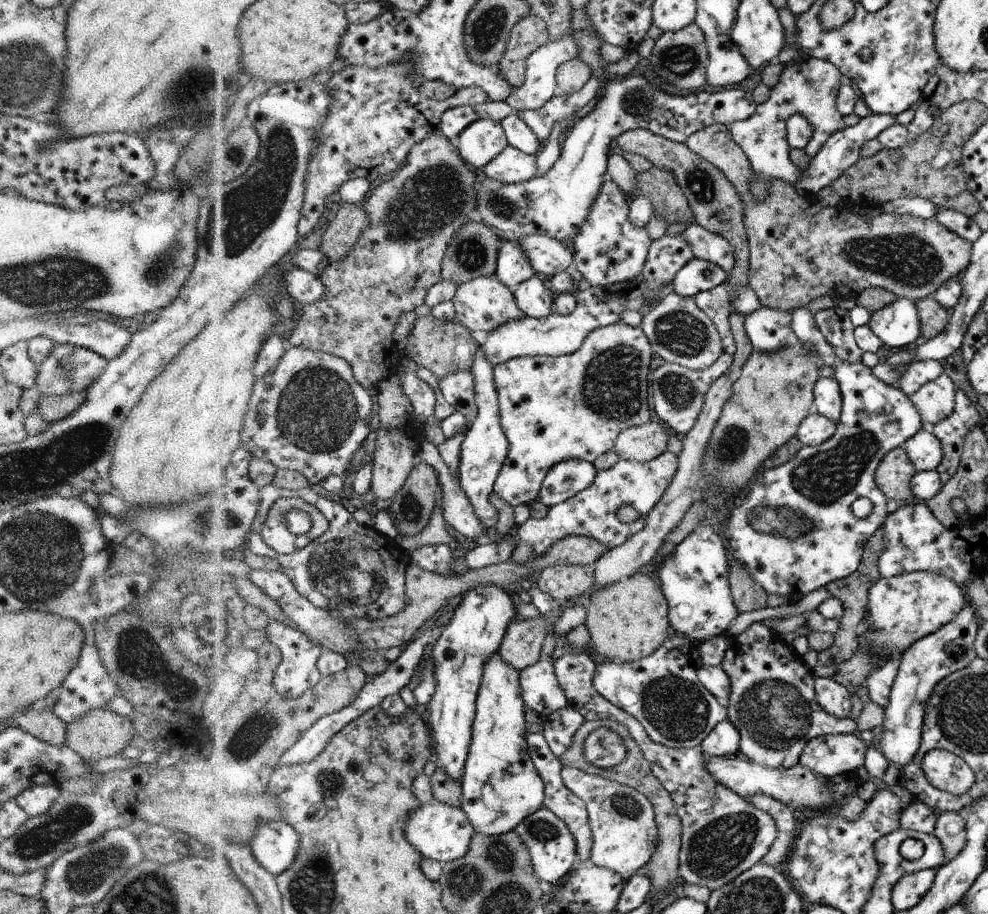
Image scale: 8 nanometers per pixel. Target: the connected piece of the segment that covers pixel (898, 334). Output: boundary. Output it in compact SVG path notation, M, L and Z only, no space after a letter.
M897 297L892 304L871 313L867 325L886 346L904 348L921 334L920 309L915 301Z

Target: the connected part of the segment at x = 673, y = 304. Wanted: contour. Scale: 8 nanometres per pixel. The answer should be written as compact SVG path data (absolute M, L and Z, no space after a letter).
M669 293L654 310L643 316L641 326L645 335L652 342L652 348L658 356L668 363L678 363L690 370L704 370L712 367L724 354L724 344L721 334L713 319L698 308L694 297Z

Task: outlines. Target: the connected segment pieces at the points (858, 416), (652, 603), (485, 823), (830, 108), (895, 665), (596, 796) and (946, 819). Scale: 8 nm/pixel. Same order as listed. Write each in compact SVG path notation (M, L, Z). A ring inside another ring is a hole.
M808 307L791 310L790 314L793 317L793 330L797 340L802 342L804 346L812 348L825 365L834 368L832 378L841 384L842 400L844 401L841 418L836 422L837 431L834 432L833 437L819 445L802 445L798 454L788 460L786 464L770 468L757 476L754 484L750 484L750 488L738 498L737 504L730 511L730 518L726 519L728 530L725 536L728 538L728 556L731 566L733 564L731 556L734 556L734 560L742 560L742 564L746 564L746 570L750 572L750 576L766 592L782 596L787 603L794 603L820 586L826 586L828 583L854 574L861 566L865 547L868 546L869 540L873 538L878 528L883 526L889 516L886 509L888 497L877 487L877 468L889 451L903 446L925 425L917 405L913 404L913 400L910 400L905 392L902 392L897 386L888 385L885 381L878 380L873 369L861 361L850 364L837 356L833 346L818 328L816 316L808 310ZM862 496L872 502L872 511L865 518L857 518L852 512L852 502L862 498ZM758 506L788 508L788 512L800 512L806 520L814 522L814 528L810 528L810 532L806 532L806 534L800 534L798 538L786 538L780 534L758 532L748 524L748 514Z
M634 572L631 576L620 579L606 588L598 588L589 594L585 603L587 609L586 628L592 638L592 648L599 659L616 662L634 662L652 652L665 643L670 620L668 620L668 604L650 575Z
M500 654L490 656L485 663L482 696L477 698L478 720L473 720L472 747L465 763L462 808L476 833L500 836L543 807L544 783L529 755L520 672Z
M811 57L802 62L792 62L783 66L778 84L771 89L765 103L759 104L754 114L746 120L726 124L733 133L733 139L744 149L750 164L746 170L753 176L749 191L754 192L758 200L766 200L770 194L770 182L776 180L789 181L796 184L802 176L802 171L794 166L789 155L788 120L793 115L802 114L813 124L813 136L804 148L805 153L815 157L818 151L836 131L844 128L845 117L837 107L837 95L840 94L841 83L845 81L841 69L830 61Z
M900 656L890 657L880 670L872 672L872 674L869 674L868 678L865 679L870 700L882 708L888 706L890 691L892 690L894 680L896 680L896 675L900 668L900 661Z
M563 767L561 777L566 788L586 804L593 836L591 861L598 867L617 872L626 882L649 862L657 848L658 831L652 804L636 789L579 768Z
M944 811L937 816L936 830L932 832L945 847L945 864L952 862L961 855L966 848L966 830L964 830L964 818L956 811Z

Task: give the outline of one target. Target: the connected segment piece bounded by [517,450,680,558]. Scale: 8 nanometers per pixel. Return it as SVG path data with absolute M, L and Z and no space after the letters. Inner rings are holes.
M666 450L650 462L638 462L620 459L612 468L597 471L594 482L588 488L548 509L546 517L536 520L530 517L518 526L521 542L530 544L534 557L545 556L550 547L565 537L580 535L598 540L602 546L613 549L625 543L632 535L644 530L648 522L649 512L664 498L665 491L672 486L676 478L680 458ZM622 506L632 506L640 518L632 524L624 524L618 520L616 512Z

